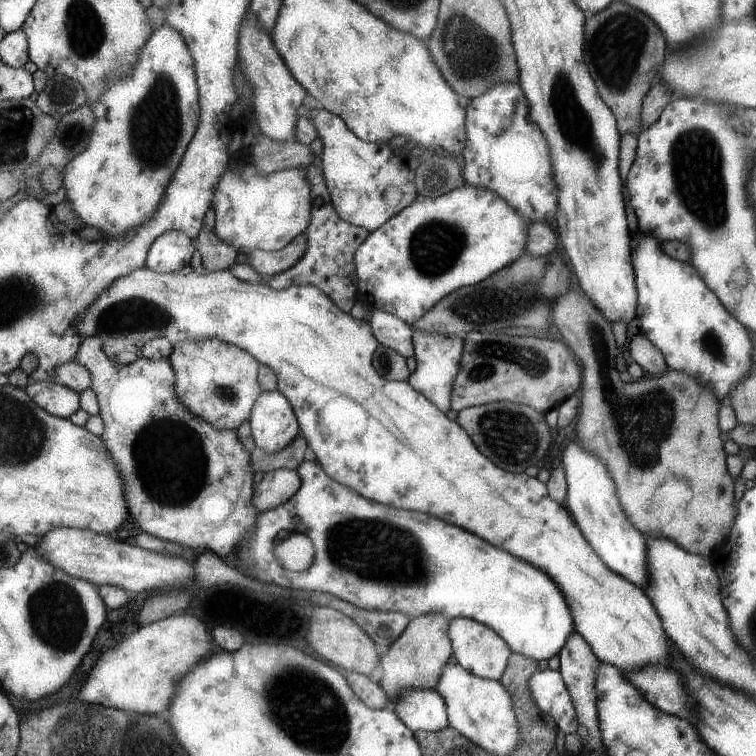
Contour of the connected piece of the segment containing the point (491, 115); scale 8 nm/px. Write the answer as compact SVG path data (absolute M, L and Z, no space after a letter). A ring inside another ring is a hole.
M500 82L500 84L494 84L488 92L484 92L484 94L480 96L476 96L476 98L472 99L470 104L465 108L466 109L466 147L462 153L464 158L464 165L462 167L462 178L464 178L464 182L466 184L470 184L470 186L476 186L476 188L484 188L484 190L490 190L490 192L494 192L494 194L498 194L500 198L504 198L510 206L522 218L528 218L530 222L539 223L540 220L544 220L544 218L552 218L554 214L557 215L557 201L556 201L556 184L554 182L554 172L552 172L553 160L550 157L550 148L548 142L545 140L545 134L542 132L541 128L536 124L536 122L529 119L529 104L526 100L525 93L522 92L521 84L519 82ZM506 122L510 122L511 127L506 128Z

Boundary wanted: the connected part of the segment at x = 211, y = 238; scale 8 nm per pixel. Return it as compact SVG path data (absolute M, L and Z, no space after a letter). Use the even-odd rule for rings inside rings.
M202 228L196 240L198 240L198 250L206 272L229 269L236 262L237 250L221 242L214 230Z

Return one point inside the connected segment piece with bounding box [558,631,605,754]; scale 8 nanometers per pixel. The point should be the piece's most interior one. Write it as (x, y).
(578, 662)

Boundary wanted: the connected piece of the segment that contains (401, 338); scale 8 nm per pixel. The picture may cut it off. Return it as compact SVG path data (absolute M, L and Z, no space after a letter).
M374 309L369 323L380 345L394 349L394 352L398 352L404 358L415 356L414 330L406 321L384 310Z

